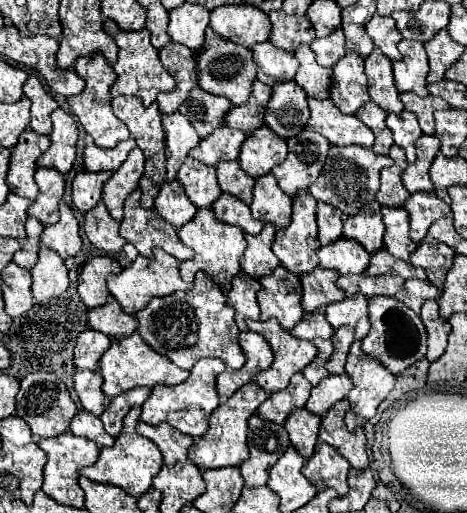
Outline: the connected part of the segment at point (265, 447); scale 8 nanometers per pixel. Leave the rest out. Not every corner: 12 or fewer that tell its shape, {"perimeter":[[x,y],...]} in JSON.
{"perimeter":[[249,417],[247,487],[267,485],[269,469],[289,447],[283,425]]}

